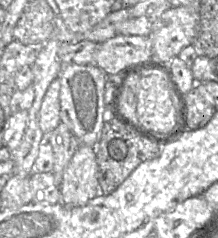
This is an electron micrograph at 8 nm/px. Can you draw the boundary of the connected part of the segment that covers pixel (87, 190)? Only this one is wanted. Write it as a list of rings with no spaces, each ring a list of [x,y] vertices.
[[[80,145],[64,170],[60,183],[61,203],[68,207],[84,206],[99,191],[96,149]]]

